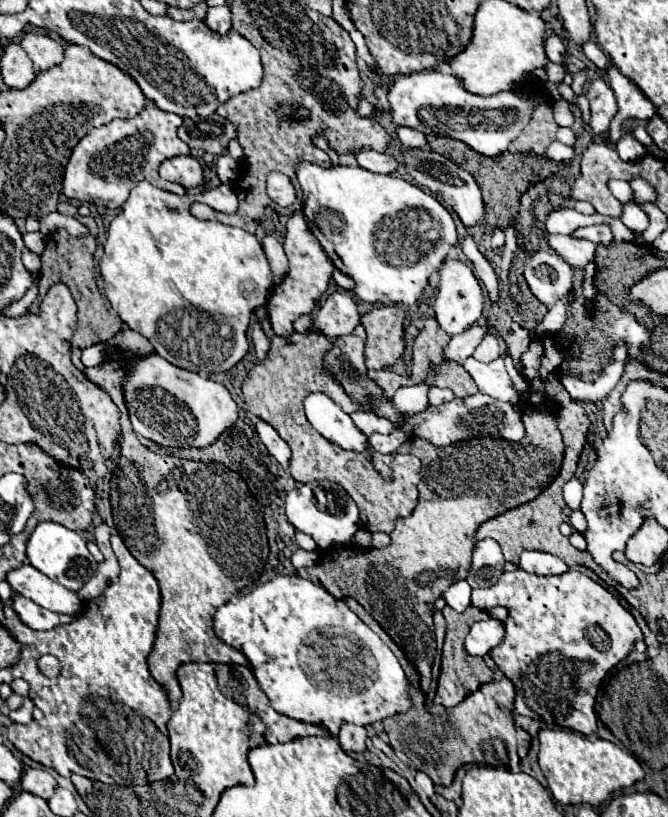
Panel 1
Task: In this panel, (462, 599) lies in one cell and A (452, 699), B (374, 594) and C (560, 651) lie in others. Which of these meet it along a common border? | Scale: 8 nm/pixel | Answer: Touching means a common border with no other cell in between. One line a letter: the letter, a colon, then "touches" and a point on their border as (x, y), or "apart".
A: touches (452, 608)
B: touches (450, 585)
C: touches (470, 596)

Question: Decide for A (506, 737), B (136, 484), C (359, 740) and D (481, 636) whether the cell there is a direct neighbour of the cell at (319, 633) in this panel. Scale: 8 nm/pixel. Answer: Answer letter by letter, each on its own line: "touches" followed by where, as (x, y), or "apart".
A: touches (378, 637)
B: touches (222, 639)
C: touches (350, 723)
D: apart

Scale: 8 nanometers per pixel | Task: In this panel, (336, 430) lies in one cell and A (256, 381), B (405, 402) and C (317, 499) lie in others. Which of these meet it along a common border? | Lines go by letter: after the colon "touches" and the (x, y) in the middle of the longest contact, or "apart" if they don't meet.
A: touches (326, 438)
B: apart
C: apart

